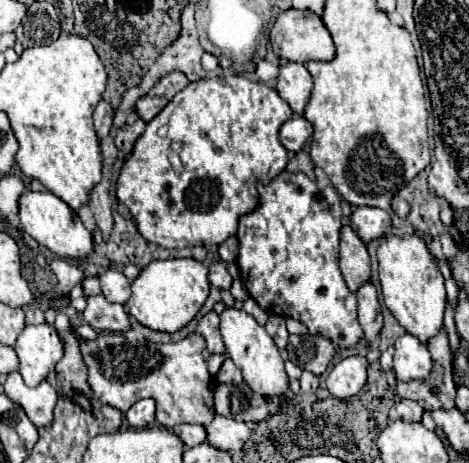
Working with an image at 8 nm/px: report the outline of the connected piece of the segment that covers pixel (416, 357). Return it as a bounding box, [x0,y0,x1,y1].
[394,334,432,382]

